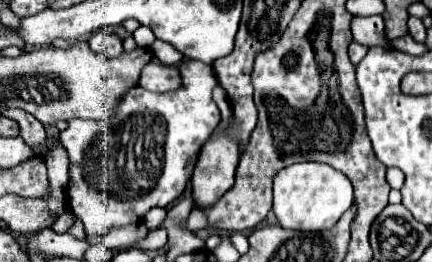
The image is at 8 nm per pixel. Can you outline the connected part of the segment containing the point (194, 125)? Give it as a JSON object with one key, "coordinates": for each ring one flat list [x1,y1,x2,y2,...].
{"coordinates":[[183,60,179,70,183,76,183,86,179,90,157,94,135,86,123,96,113,118,105,122,73,118,59,134,71,160,67,186,69,210,83,222,87,234,105,236,115,226,141,224,151,208,165,208,167,204,177,200,183,194,187,182,191,180,201,146,207,142,207,138,213,134,215,126,221,120,219,108,211,98,217,78,209,64,197,60]]}

